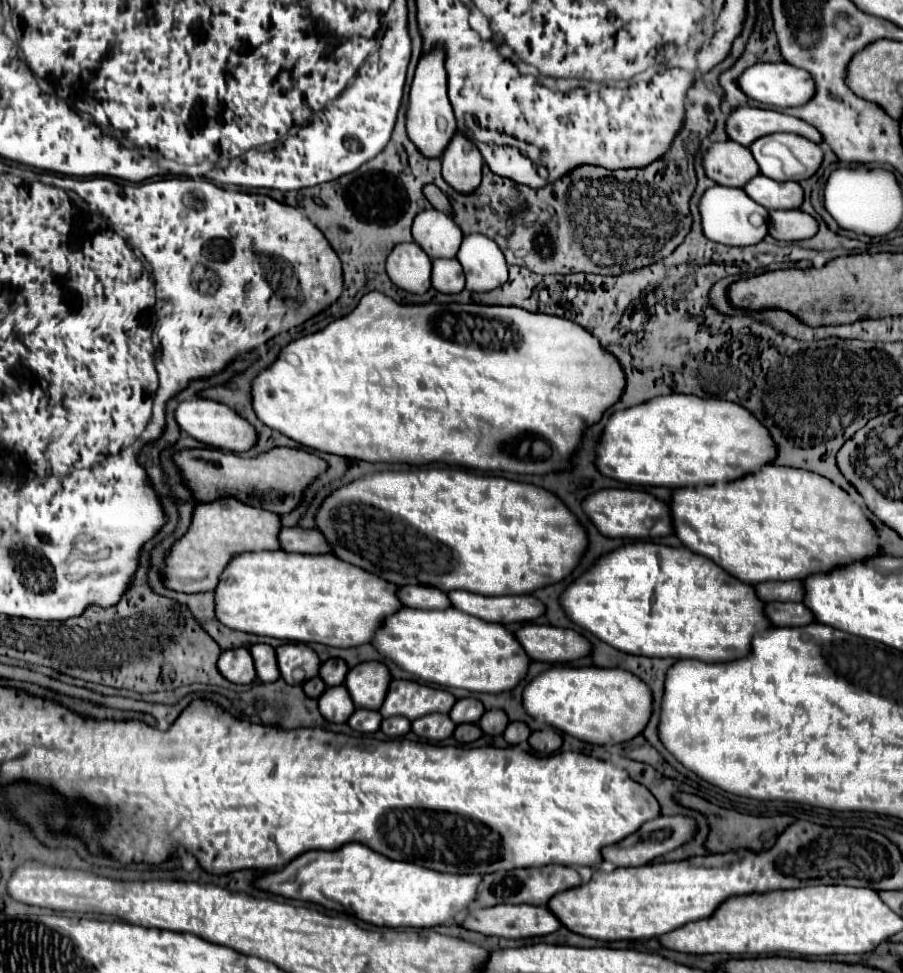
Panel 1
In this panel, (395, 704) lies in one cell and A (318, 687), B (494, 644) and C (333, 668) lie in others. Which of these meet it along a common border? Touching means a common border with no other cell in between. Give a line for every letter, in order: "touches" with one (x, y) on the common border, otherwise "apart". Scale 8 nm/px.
A: apart
B: touches (431, 684)
C: apart

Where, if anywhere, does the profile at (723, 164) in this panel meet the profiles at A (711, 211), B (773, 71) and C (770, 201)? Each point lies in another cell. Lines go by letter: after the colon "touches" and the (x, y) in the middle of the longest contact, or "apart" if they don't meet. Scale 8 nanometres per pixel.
A: touches (729, 186)
B: apart
C: touches (750, 179)

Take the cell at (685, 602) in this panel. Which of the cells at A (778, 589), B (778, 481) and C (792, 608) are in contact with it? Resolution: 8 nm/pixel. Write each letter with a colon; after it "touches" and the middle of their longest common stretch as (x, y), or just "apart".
A: touches (757, 595)
B: touches (718, 565)
C: touches (767, 616)

